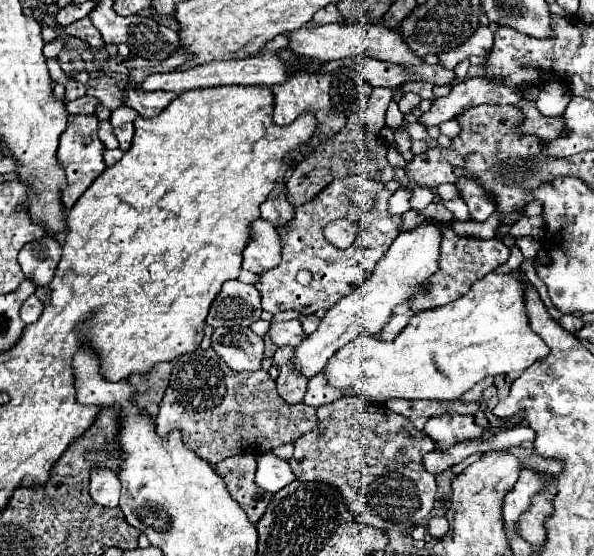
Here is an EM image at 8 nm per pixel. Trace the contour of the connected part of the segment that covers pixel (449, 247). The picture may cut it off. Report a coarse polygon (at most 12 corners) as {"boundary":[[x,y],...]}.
{"boundary":[[443,227],[439,271],[415,311],[447,305],[509,259],[501,239]]}

